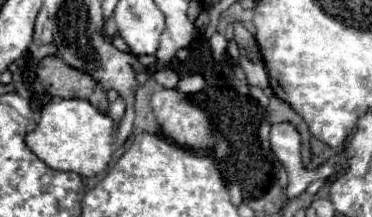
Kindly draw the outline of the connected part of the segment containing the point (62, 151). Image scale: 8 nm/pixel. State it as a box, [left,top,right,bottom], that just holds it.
[26,98,116,176]

